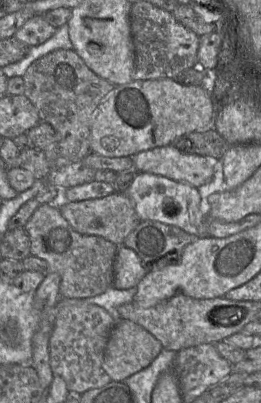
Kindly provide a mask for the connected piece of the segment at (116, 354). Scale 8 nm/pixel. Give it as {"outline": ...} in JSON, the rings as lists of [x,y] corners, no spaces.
{"outline":[[[126,319],[116,322],[104,351],[102,368],[113,381],[124,381],[148,367],[163,349],[142,326]]]}

